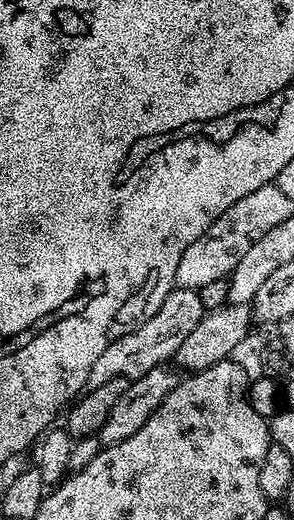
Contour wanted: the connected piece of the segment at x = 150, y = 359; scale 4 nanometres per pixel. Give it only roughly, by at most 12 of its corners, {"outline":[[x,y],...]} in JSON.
{"outline":[[177,287],[151,321],[111,341],[86,388],[168,364],[207,314]]}

